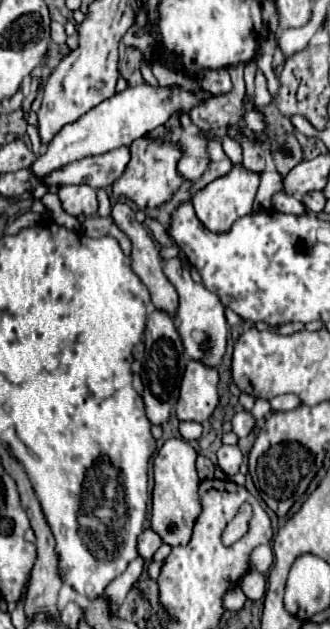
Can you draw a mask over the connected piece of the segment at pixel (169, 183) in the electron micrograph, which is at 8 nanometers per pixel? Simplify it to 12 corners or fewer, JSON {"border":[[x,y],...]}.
{"border":[[167,127],[131,143],[115,195],[159,207],[183,183]]}

